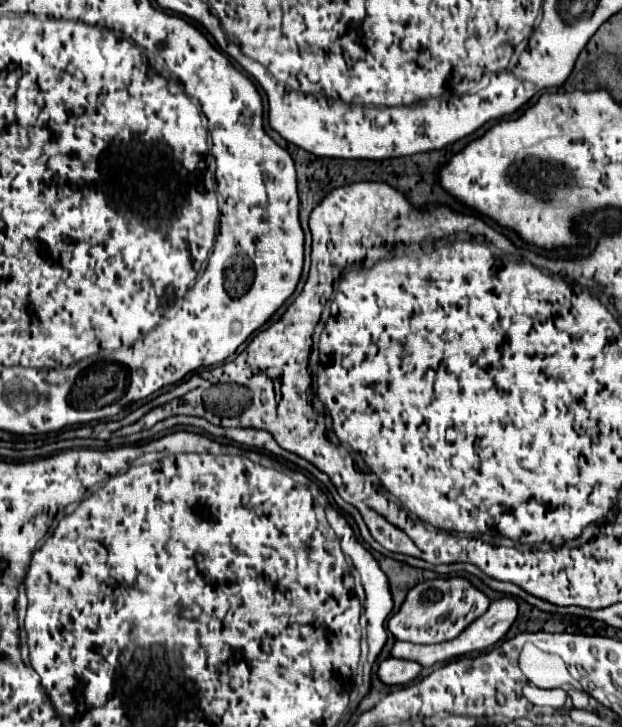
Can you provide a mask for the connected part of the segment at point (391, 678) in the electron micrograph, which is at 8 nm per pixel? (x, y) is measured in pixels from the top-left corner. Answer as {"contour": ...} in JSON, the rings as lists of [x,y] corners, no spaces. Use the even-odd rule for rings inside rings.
{"contour":[[[387,658],[379,664],[377,678],[387,686],[399,686],[415,680],[419,672],[421,672],[421,666],[415,662],[399,662],[395,658]]]}

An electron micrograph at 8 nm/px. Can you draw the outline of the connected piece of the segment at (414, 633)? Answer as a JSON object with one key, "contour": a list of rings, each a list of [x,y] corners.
{"contour":[[[435,578],[413,586],[407,592],[399,612],[389,618],[389,632],[395,640],[415,644],[439,644],[459,636],[473,620],[477,620],[489,606],[489,598],[473,588],[465,578]]]}

